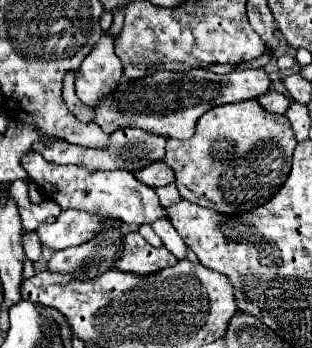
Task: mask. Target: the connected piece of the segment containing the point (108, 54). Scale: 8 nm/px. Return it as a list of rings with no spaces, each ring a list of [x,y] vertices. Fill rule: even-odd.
[[[105,32],[75,72],[75,94],[85,106],[97,106],[117,88],[121,76],[121,60],[113,52],[113,38]]]

